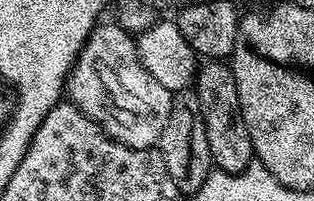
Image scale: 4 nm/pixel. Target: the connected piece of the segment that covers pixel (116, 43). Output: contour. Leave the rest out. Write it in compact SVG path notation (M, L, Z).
M118 22L96 24L79 52L79 57L75 59L75 65L71 67L65 92L70 103L76 104L93 122L100 124L104 132L119 144L130 148L155 148L161 138L161 130L165 130L165 122L169 122L173 94L165 90L165 86L161 86L161 82L157 82L157 78L153 78L153 74L149 74L145 66L141 66L135 41L136 37Z

